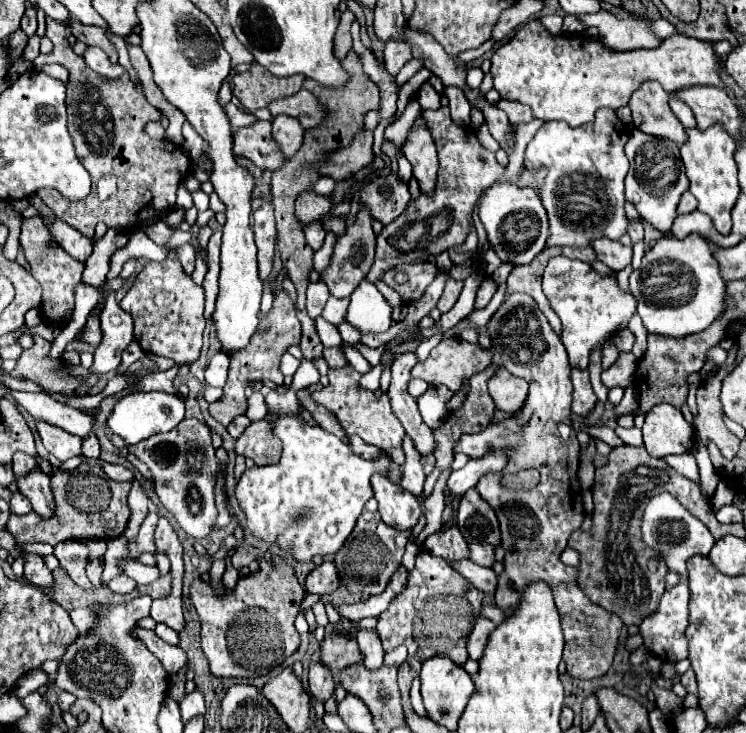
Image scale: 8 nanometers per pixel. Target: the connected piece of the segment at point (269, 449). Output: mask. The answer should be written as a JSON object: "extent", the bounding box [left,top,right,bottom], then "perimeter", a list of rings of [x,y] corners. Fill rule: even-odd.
{"extent":[234,420,282,466],"perimeter":[[[260,420],[252,422],[242,432],[242,436],[236,440],[234,450],[236,454],[252,458],[258,466],[264,466],[264,464],[276,464],[276,460],[280,460],[282,444],[278,438],[274,438],[268,420]]]}

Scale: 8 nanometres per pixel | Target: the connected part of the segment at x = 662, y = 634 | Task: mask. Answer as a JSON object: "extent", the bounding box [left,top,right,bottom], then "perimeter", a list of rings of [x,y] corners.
{"extent":[640,582,690,662],"perimeter":[[[684,582],[666,590],[660,600],[658,612],[650,614],[640,624],[640,636],[644,638],[644,646],[662,660],[680,662],[680,660],[688,658],[688,644],[686,644],[686,636],[684,636],[684,632],[688,628],[688,596],[690,596],[690,592]]]}

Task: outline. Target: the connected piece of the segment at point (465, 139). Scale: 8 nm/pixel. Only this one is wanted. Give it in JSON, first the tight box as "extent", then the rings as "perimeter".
{"extent":[366,106,506,282],"perimeter":[[[442,106],[438,110],[424,110],[422,116],[438,148],[438,158],[440,158],[438,186],[432,196],[420,194],[418,202],[416,200],[410,202],[410,208],[406,208],[398,216],[398,220],[394,220],[394,224],[382,228],[382,232],[378,234],[374,266],[366,276],[366,280],[372,282],[382,280],[384,272],[394,270],[400,264],[424,262],[428,254],[440,254],[450,246],[462,244],[470,232],[474,202],[478,200],[480,192],[492,186],[506,170],[504,166],[498,164],[494,154],[478,142],[470,126],[458,126],[452,122],[448,108]]]}

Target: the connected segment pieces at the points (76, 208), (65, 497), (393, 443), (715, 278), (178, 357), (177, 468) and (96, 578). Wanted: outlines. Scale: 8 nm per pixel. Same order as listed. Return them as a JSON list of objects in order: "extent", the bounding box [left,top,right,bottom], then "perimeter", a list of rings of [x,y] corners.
[{"extent":[34,18,192,236],"perimeter":[[[46,18],[46,36],[52,40],[54,50],[40,54],[34,64],[60,64],[70,76],[66,82],[66,108],[68,130],[78,150],[78,158],[92,176],[92,192],[84,200],[64,200],[54,188],[40,188],[36,192],[46,206],[50,206],[60,220],[80,230],[84,236],[94,236],[100,220],[112,220],[112,226],[136,226],[138,214],[152,202],[150,188],[160,188],[160,216],[174,208],[176,188],[190,174],[192,162],[181,147],[164,140],[152,140],[146,134],[146,124],[160,120],[160,112],[152,108],[146,98],[136,90],[128,74],[108,80],[92,72],[84,58],[74,54],[66,28]]]},{"extent":[6,466,130,546],"perimeter":[[[78,466],[72,472],[54,472],[52,476],[52,492],[56,500],[56,516],[50,520],[42,520],[36,512],[30,512],[26,516],[10,514],[6,530],[14,536],[16,544],[28,544],[28,542],[48,542],[50,546],[56,546],[64,540],[88,540],[88,538],[100,538],[100,540],[112,540],[122,536],[128,524],[128,496],[130,482],[118,482],[112,480],[100,466]]]},{"extent":[312,366,404,466],"perimeter":[[[350,366],[330,368],[328,370],[330,384],[322,390],[312,392],[312,398],[316,404],[324,406],[328,412],[332,412],[338,418],[338,422],[346,434],[358,434],[364,442],[384,448],[390,454],[390,458],[402,466],[404,464],[404,452],[402,452],[404,428],[402,428],[400,420],[396,420],[396,414],[392,412],[388,394],[382,392],[378,398],[372,390],[366,390],[360,386],[360,378],[362,378],[362,374]]]},{"extent":[630,234,728,338],"perimeter":[[[690,234],[684,240],[658,240],[654,248],[642,258],[640,270],[634,270],[630,276],[630,292],[638,300],[638,314],[648,330],[648,334],[684,338],[696,332],[706,330],[718,316],[728,308],[728,290],[726,282],[720,276],[720,264],[712,254],[710,244],[698,234]]]},{"extent":[120,260,204,364],"perimeter":[[[178,260],[148,262],[120,300],[120,308],[134,320],[134,338],[146,354],[166,356],[180,364],[192,364],[200,356],[204,318],[204,288],[188,276]]]},{"extent":[132,418,218,540],"perimeter":[[[184,418],[174,430],[166,434],[154,434],[138,442],[132,446],[132,452],[150,468],[156,494],[166,510],[190,536],[198,540],[204,538],[212,530],[218,516],[214,506],[216,456],[210,428],[196,418]]]},{"extent":[86,562,102,588],"perimeter":[[[102,562],[86,564],[86,574],[88,574],[88,578],[90,578],[94,588],[102,588],[102,580],[100,580],[100,576],[102,576]]]}]

